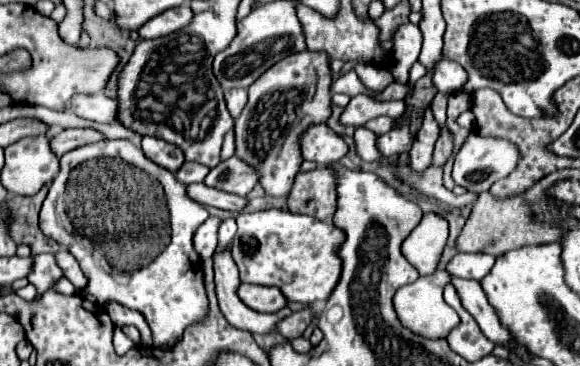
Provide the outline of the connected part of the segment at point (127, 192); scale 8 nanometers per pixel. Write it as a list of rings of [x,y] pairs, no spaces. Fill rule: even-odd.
[[[99,140],[99,142],[95,142],[95,144],[75,148],[73,152],[67,152],[65,156],[61,156],[61,170],[59,170],[59,174],[53,178],[53,182],[51,182],[51,186],[49,186],[49,194],[47,194],[47,198],[45,198],[45,202],[43,202],[43,208],[41,208],[41,214],[39,214],[39,228],[41,228],[41,232],[43,232],[45,236],[53,238],[53,240],[59,242],[61,246],[67,246],[69,252],[77,258],[77,262],[79,262],[79,266],[81,266],[83,274],[85,274],[87,280],[89,280],[87,288],[81,292],[87,300],[91,300],[93,304],[105,304],[105,302],[111,302],[111,300],[113,300],[113,302],[119,302],[119,304],[123,304],[123,306],[127,306],[127,308],[131,308],[131,310],[141,312],[141,314],[145,316],[145,320],[147,320],[151,332],[153,332],[153,346],[155,346],[155,348],[171,348],[173,344],[179,342],[181,332],[183,332],[189,324],[193,324],[195,320],[199,320],[199,318],[205,316],[205,304],[207,304],[207,300],[205,300],[205,288],[203,288],[203,266],[201,266],[201,262],[199,262],[201,258],[197,256],[197,252],[195,252],[195,248],[193,248],[193,234],[195,234],[195,230],[197,230],[207,218],[209,218],[209,212],[207,212],[201,204],[189,200],[189,198],[185,196],[185,184],[177,182],[175,176],[173,176],[173,172],[169,172],[169,170],[165,170],[165,168],[161,168],[161,166],[157,166],[157,164],[153,164],[151,160],[147,160],[147,158],[143,156],[143,152],[141,152],[139,146],[133,146],[129,140]],[[77,168],[79,168],[79,172],[81,172],[81,168],[83,168],[85,172],[79,174],[79,176],[77,176],[77,174],[71,174],[71,172],[75,172]],[[113,174],[121,174],[121,194],[105,194],[105,192],[109,190],[109,184],[111,184],[111,180],[113,180]]]

